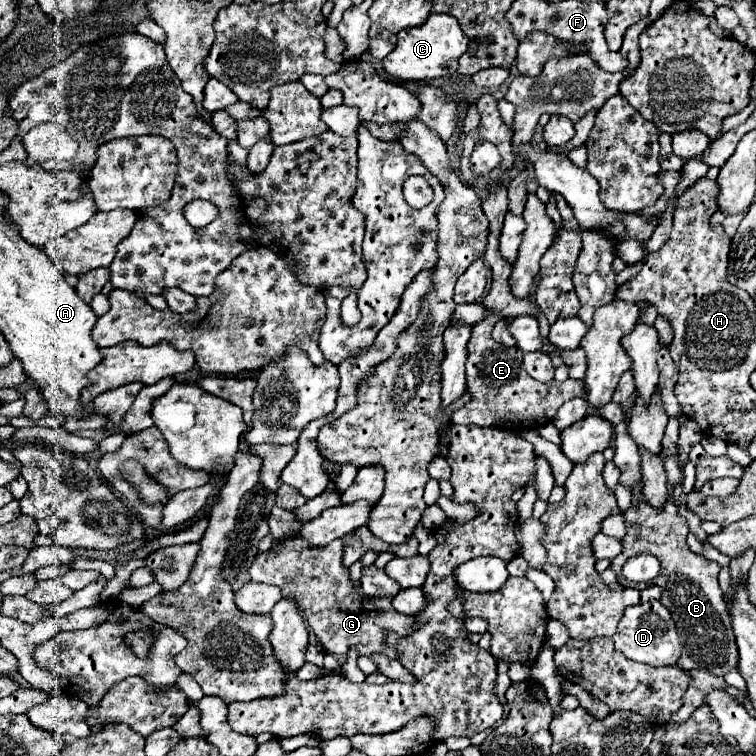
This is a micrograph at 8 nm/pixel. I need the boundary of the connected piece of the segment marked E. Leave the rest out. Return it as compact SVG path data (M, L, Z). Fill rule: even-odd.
M498 186L498 190L492 190L488 198L482 202L482 210L490 222L488 226L488 244L486 244L486 264L492 268L492 288L486 294L486 308L492 310L488 318L478 322L472 328L472 336L468 342L468 360L466 360L466 380L468 380L468 392L470 392L470 402L466 402L460 410L454 410L452 414L452 424L474 424L474 426L498 426L510 432L524 432L530 428L544 426L550 422L556 414L556 410L576 398L584 396L584 382L582 380L572 380L566 378L564 382L538 382L530 378L522 366L522 356L524 352L518 346L502 346L492 340L490 332L494 325L504 316L514 317L514 315L530 315L537 317L539 311L536 304L530 300L518 302L508 290L508 276L510 276L510 262L500 254L500 230L504 222L504 214L508 212L508 198L506 198L506 188Z

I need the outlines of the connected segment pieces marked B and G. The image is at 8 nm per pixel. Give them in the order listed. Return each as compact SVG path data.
M642 482L638 484L636 496L640 498L640 504L632 504L624 514L626 536L622 538L622 552L612 560L610 568L618 574L618 584L626 584L626 578L620 574L624 562L640 552L654 554L662 564L662 572L652 580L652 584L662 588L662 604L670 610L682 642L682 658L678 660L678 666L684 670L706 670L714 676L724 676L738 666L738 646L734 642L724 594L718 586L720 566L712 560L706 560L704 556L690 552L686 544L688 526L678 516L670 496L660 512L652 506L646 506L646 500L642 498Z
M298 536L288 538L288 540L280 542L272 552L262 552L254 558L254 562L250 566L250 578L254 582L280 586L282 596L292 596L296 600L298 608L306 614L306 620L308 620L312 632L318 636L320 644L326 648L326 652L332 652L336 656L346 656L346 650L350 646L354 646L360 656L370 656L372 652L382 652L388 658L396 658L396 650L384 646L386 630L394 630L396 634L408 634L408 632L412 632L412 626L414 626L412 616L404 616L404 614L398 614L396 610L392 610L392 606L390 606L392 598L374 600L374 598L366 598L362 594L362 590L358 590L358 592L352 590L348 568L342 566L342 540L334 540L326 546L306 546L306 542L302 542L302 538L298 538Z

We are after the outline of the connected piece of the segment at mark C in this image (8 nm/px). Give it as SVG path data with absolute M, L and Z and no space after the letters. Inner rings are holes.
M430 14L426 24L416 28L404 28L398 32L396 48L382 60L388 74L400 80L430 80L438 76L454 76L458 70L458 58L468 48L468 36L460 30L458 20L450 14Z

